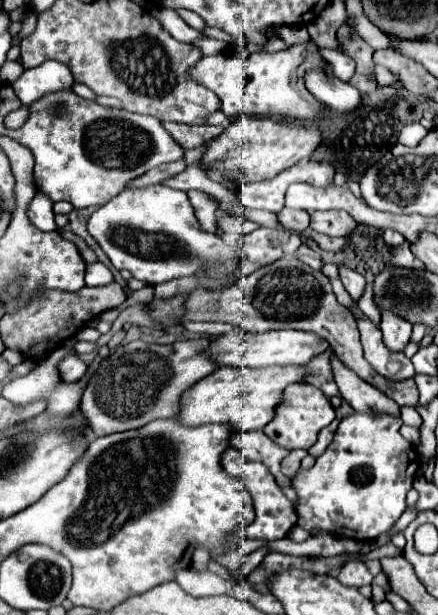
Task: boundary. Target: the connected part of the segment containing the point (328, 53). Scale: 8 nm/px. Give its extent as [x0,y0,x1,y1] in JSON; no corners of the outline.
[324,49,354,81]

